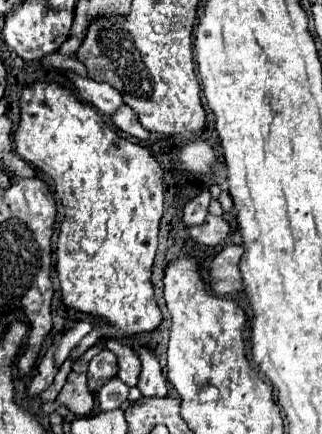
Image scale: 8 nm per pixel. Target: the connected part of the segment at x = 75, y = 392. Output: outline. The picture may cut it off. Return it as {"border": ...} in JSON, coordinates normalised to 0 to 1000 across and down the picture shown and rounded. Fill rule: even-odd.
{"border":[[[217,857],[193,903],[161,931],[130,931],[130,949],[149,959],[161,954],[180,935],[205,935],[236,963],[267,963],[286,959],[292,945],[292,912],[280,908],[267,889],[267,862],[236,862]]]}

